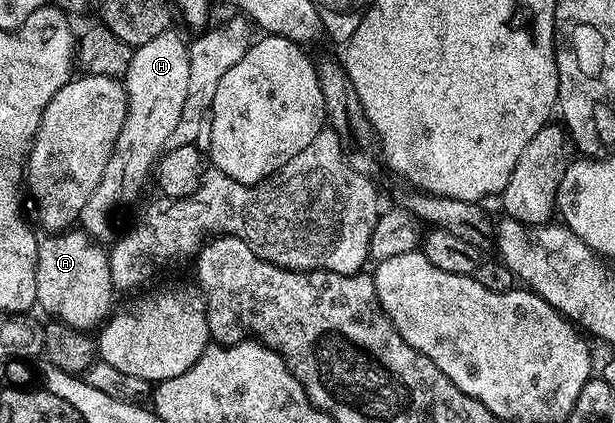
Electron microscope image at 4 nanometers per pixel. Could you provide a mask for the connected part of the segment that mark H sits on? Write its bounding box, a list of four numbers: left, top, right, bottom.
[80,29,190,242]

